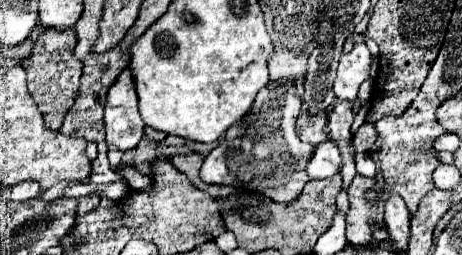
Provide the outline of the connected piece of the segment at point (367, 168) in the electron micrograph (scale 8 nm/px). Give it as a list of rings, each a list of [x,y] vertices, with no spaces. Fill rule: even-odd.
[[[356,153],[356,171],[364,177],[372,177],[376,173],[374,161],[366,153]]]

